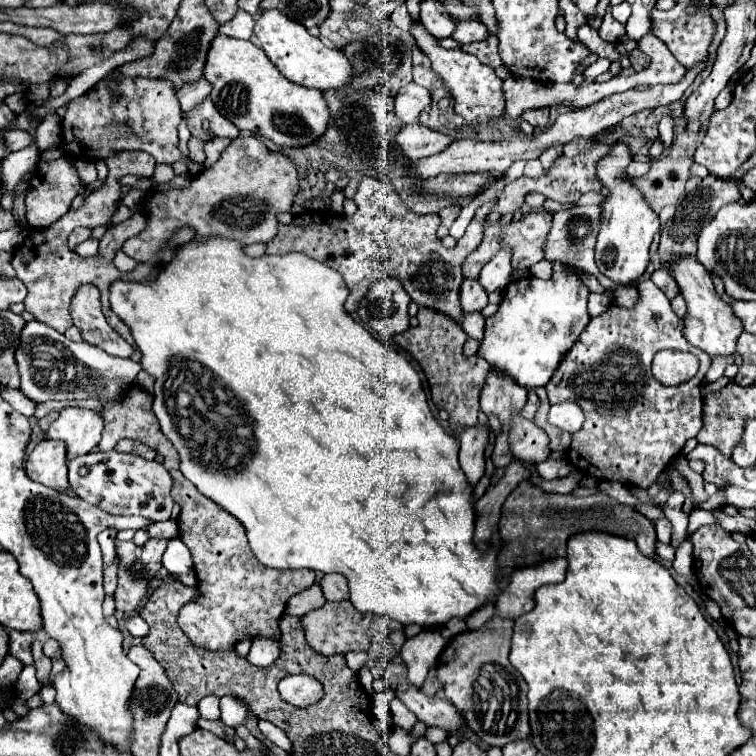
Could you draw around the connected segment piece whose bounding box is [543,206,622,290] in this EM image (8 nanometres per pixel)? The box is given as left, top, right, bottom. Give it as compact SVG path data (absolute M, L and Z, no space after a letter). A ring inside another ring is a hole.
M573 206L567 210L555 212L549 236L547 236L545 246L543 246L543 254L549 262L561 262L561 264L569 264L569 266L577 266L577 268L587 270L589 274L593 274L597 278L603 287L614 290L622 286L601 272L597 272L595 260L593 260L593 246L595 246L597 230L599 230L599 212L601 212L599 206Z

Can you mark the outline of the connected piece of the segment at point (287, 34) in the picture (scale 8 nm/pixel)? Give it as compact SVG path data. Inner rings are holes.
M263 10L255 22L253 36L255 42L265 50L267 58L279 68L279 72L295 84L317 90L329 90L339 88L351 80L351 64L341 50L327 48L319 38L311 36L305 26L291 20L279 10Z

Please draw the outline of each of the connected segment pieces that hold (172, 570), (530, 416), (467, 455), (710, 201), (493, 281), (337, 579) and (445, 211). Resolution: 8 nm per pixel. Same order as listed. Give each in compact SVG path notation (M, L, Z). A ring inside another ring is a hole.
M173 538L169 542L169 546L165 550L165 556L163 556L163 566L169 570L169 574L173 574L177 578L183 576L183 574L195 572L191 552L187 550L187 546L179 538Z
M529 390L529 400L527 400L527 404L525 404L525 410L523 410L523 418L527 418L527 420L535 420L535 414L537 414L537 410L539 410L539 406L541 406L541 400L539 400L539 396L533 392L533 390Z
M483 424L469 428L465 434L461 434L459 464L471 486L475 486L483 478L483 470L485 470L483 450L487 444L487 436L489 436L489 430Z
M709 176L703 186L697 186L691 194L687 194L685 200L679 202L675 216L661 228L659 254L661 254L663 266L667 266L667 260L671 256L695 254L697 252L697 234L701 232L701 228L711 222L711 218L719 212L721 206L731 204L731 202L737 202L737 200L741 200L741 194L739 194L737 186L735 184L729 184L729 182L723 182L723 180L717 180L713 176Z
M501 248L501 252L483 266L477 280L485 288L485 292L491 294L495 290L503 290L509 284L511 270L513 268L511 268L511 262L509 262L509 250Z
M325 574L321 580L321 588L327 600L347 600L349 598L349 584L347 578L341 574Z
M447 206L440 210L438 214L441 219L441 225L444 225L449 228L459 216L460 210L460 206Z

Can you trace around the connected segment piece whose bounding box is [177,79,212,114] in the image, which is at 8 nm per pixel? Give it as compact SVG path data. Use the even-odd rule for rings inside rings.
M205 79L183 86L178 90L179 92L177 92L182 113L185 114L185 112L199 105L201 98L204 97L205 99L211 93L211 90L211 84Z

